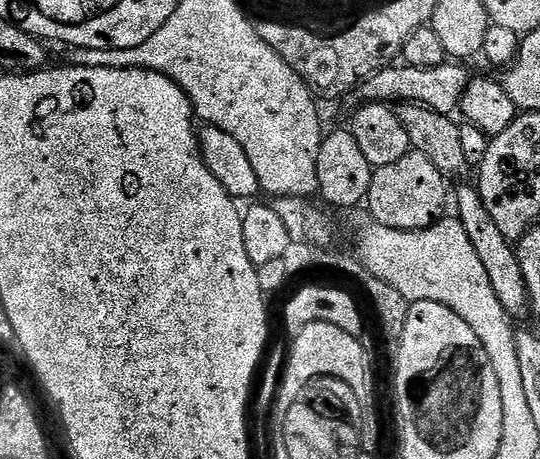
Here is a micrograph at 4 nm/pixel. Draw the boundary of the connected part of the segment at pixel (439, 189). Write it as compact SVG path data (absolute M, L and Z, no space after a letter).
M415 150L406 154L406 158L398 158L391 166L382 166L372 173L370 190L366 201L367 215L376 223L402 230L413 232L422 230L436 223L445 215L444 207L450 204L450 188L446 185L446 177L426 158L426 154Z

